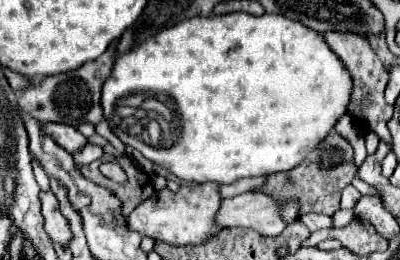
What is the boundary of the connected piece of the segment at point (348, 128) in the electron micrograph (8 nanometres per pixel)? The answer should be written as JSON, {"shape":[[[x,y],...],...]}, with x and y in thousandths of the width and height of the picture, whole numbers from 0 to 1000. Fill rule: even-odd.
{"shape":[[[863,438],[858,454],[848,454],[848,477],[843,477],[843,492],[838,492],[838,500],[843,500],[843,508],[853,508],[853,523],[863,523],[863,531],[878,546],[878,562],[883,562],[883,577],[888,577],[888,638],[898,646],[898,638],[908,631],[913,600],[918,600],[903,485],[898,485],[878,446],[868,446],[868,438]]]}

